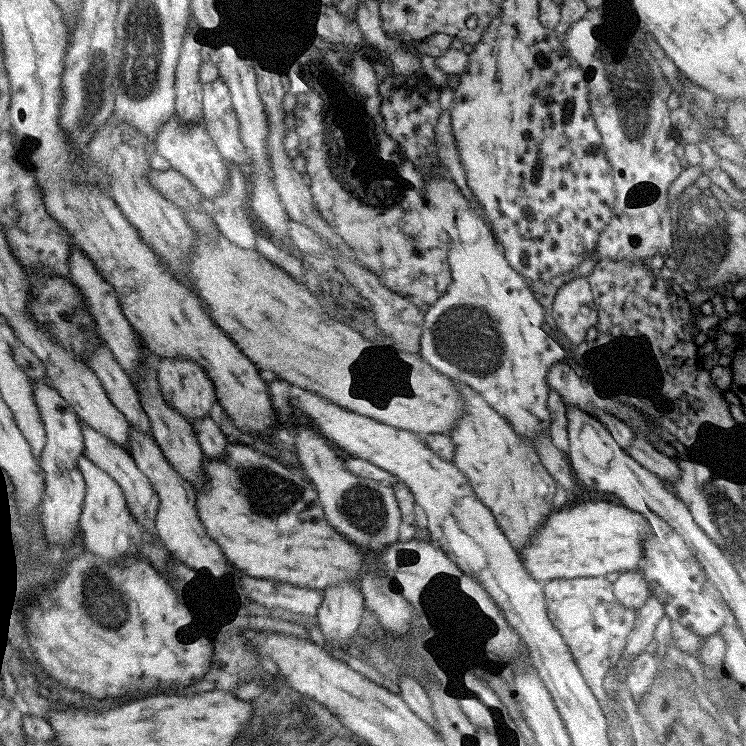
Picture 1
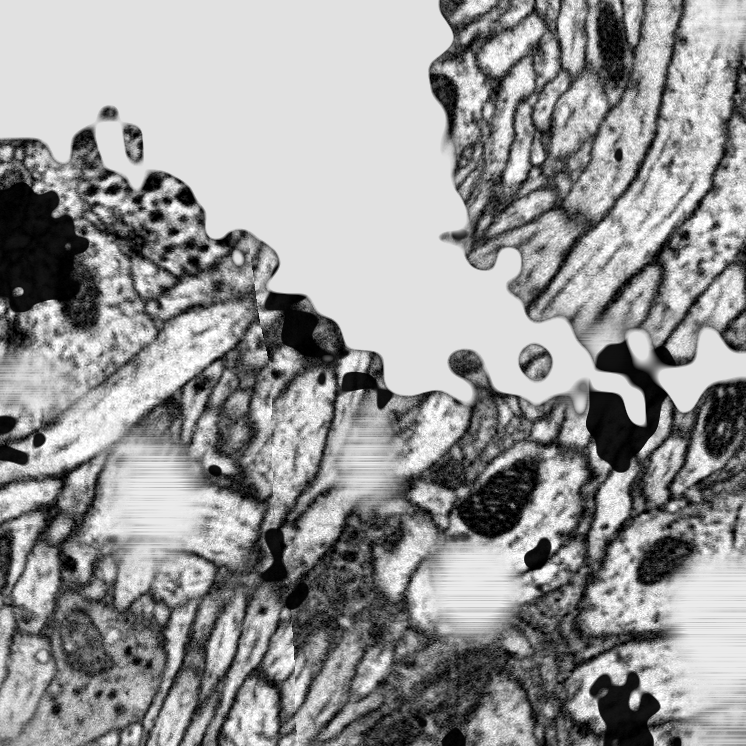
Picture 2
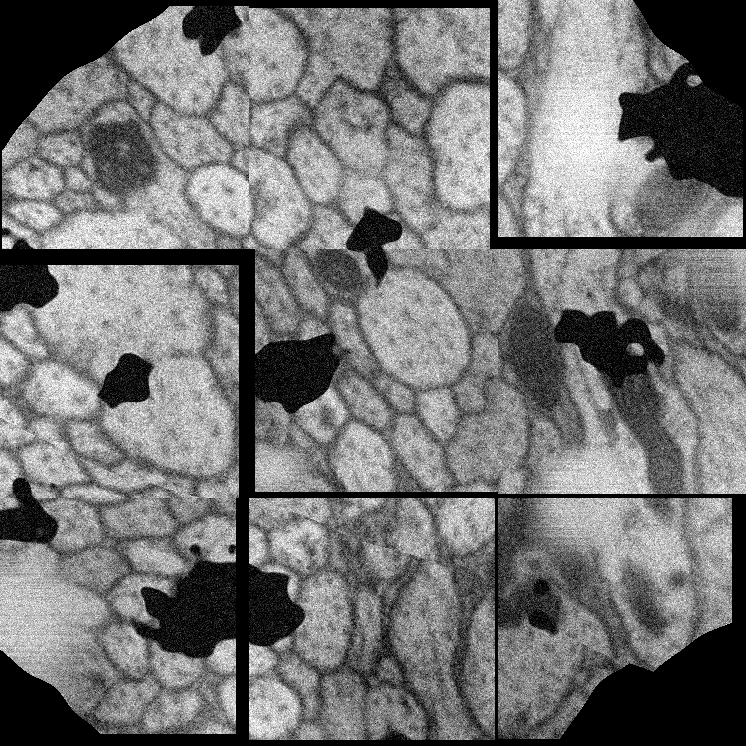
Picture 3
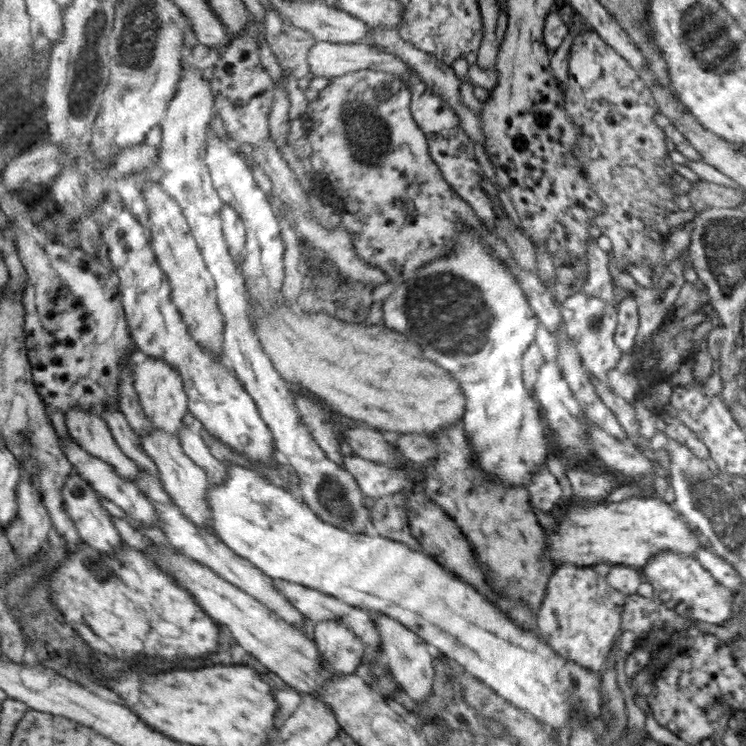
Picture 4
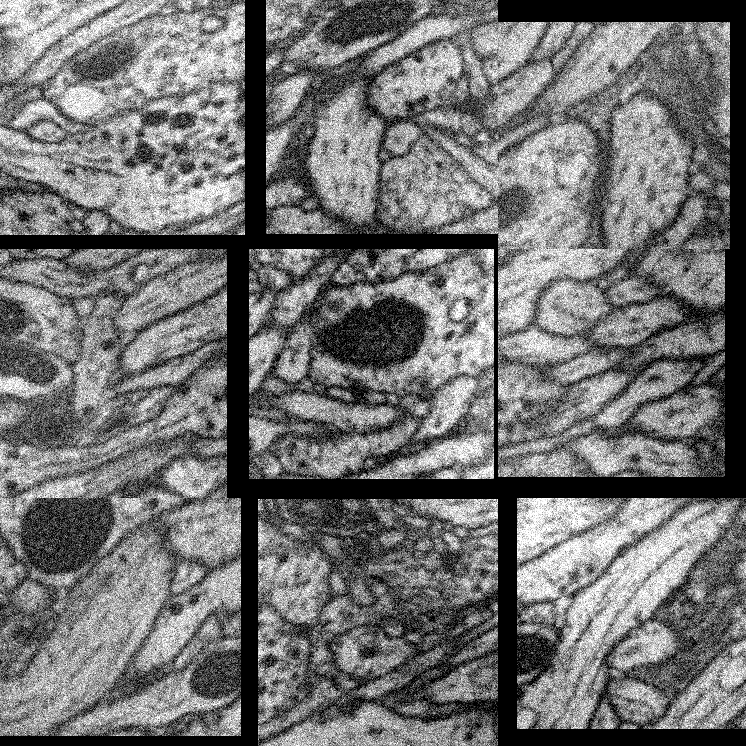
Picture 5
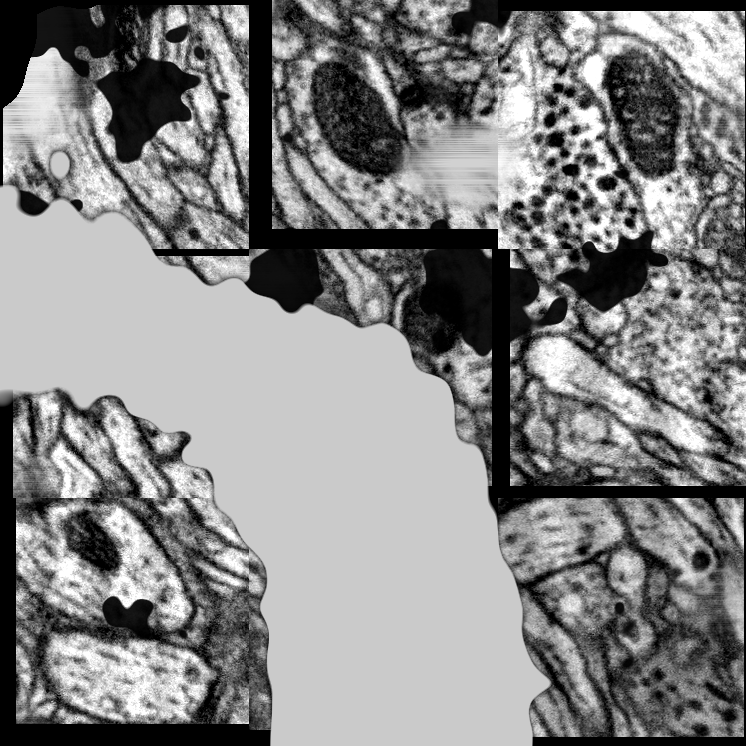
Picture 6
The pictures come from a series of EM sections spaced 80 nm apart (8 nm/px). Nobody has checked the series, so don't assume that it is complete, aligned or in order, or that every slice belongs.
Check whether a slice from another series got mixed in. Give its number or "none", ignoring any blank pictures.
3

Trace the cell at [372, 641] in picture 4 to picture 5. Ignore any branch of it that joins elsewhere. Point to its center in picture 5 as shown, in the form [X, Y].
[606, 723]

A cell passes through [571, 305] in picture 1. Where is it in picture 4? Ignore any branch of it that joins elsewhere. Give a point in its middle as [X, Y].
[591, 324]

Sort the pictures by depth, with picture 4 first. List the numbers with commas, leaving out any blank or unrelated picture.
4, 5, 1, 6, 2

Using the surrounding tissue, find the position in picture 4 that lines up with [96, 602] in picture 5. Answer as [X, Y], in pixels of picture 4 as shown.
[376, 357]

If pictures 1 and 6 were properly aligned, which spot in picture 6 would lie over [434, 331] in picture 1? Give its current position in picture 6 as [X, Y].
[401, 307]

